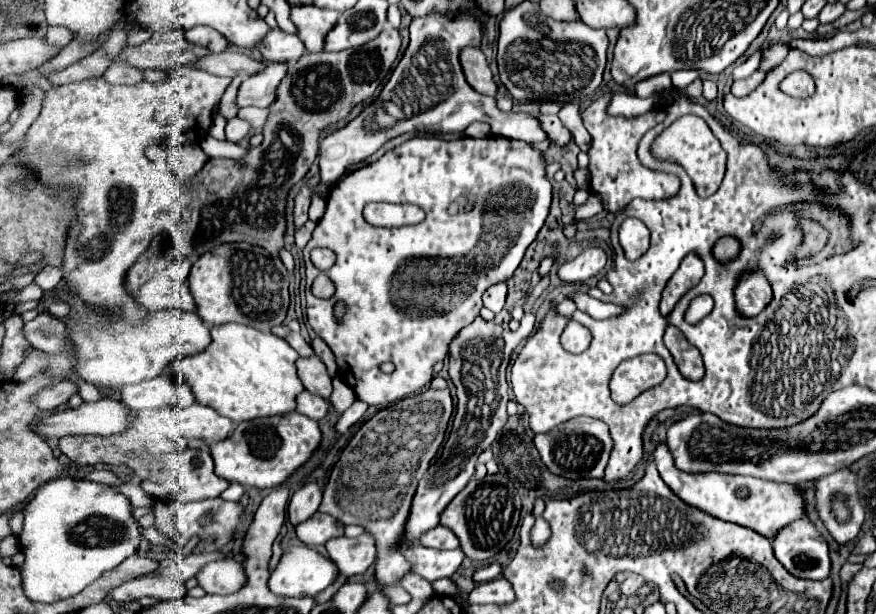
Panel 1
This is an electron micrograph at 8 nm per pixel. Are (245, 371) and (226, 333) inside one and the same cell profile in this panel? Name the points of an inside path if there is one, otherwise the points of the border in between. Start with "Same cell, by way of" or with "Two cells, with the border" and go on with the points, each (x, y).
Same cell, by way of (250, 363)

